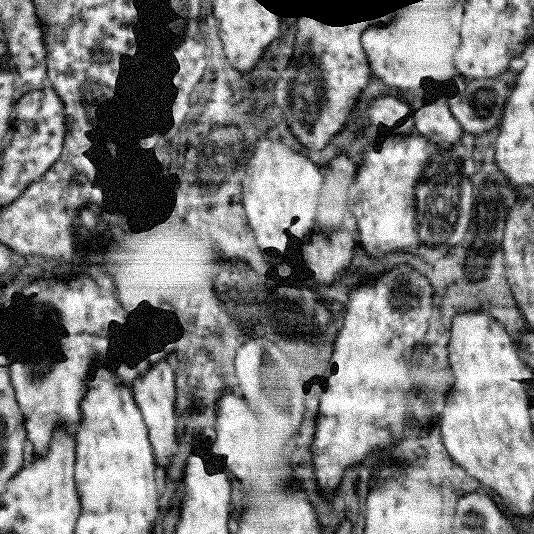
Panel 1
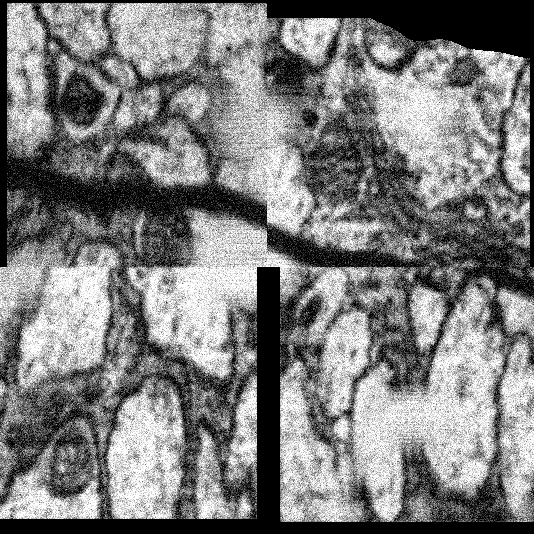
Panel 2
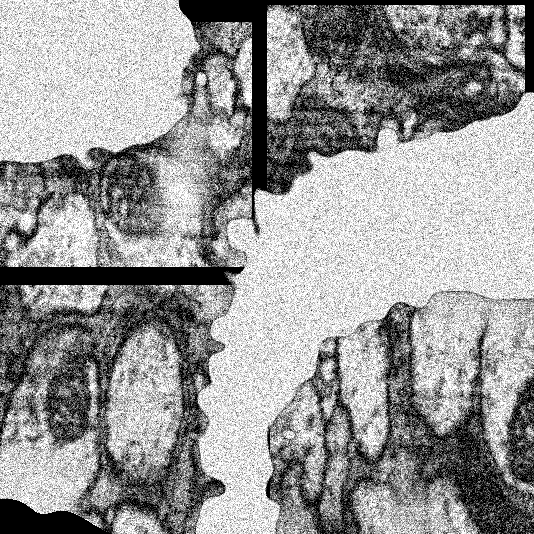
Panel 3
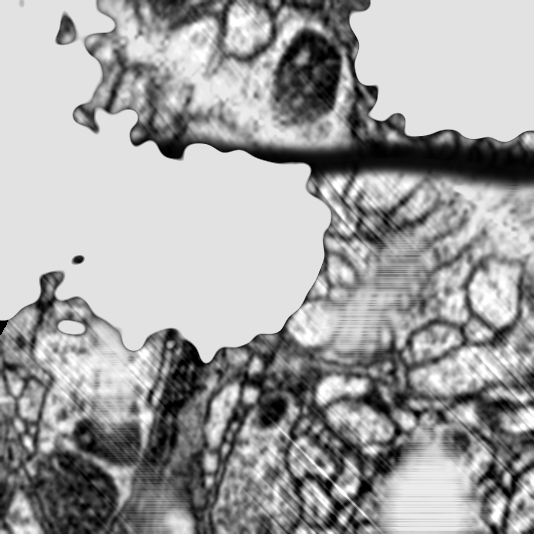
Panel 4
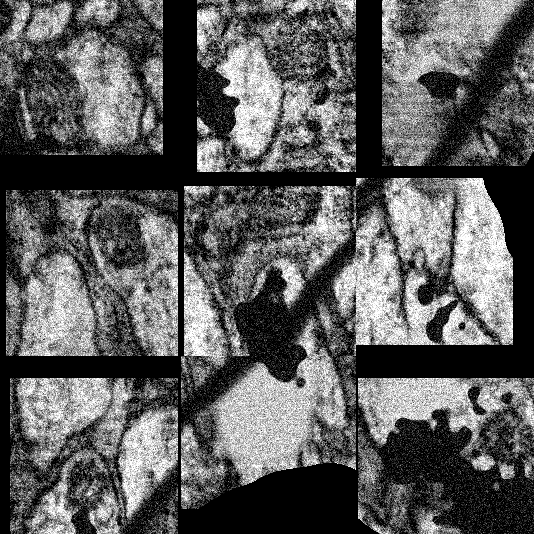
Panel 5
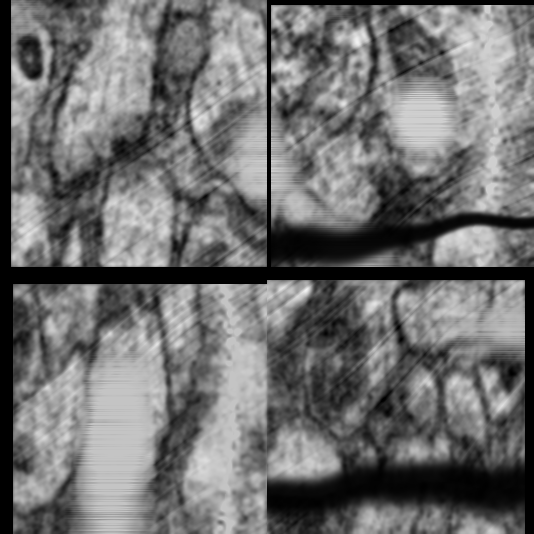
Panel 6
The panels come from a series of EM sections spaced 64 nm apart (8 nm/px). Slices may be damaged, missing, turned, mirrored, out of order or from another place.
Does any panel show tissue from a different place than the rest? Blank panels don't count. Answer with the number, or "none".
4

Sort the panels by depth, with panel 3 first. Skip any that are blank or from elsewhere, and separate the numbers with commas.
3, 2, 5, 1, 6

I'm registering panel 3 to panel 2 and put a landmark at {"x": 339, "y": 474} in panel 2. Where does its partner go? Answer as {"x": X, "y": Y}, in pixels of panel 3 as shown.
{"x": 321, "y": 422}

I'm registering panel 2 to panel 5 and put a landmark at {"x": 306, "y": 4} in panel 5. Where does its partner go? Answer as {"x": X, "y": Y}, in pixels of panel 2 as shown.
{"x": 348, "y": 126}

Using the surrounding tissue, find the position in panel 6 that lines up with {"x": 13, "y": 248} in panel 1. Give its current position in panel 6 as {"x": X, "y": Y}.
{"x": 311, "y": 194}

